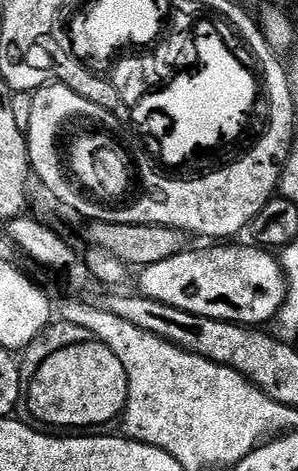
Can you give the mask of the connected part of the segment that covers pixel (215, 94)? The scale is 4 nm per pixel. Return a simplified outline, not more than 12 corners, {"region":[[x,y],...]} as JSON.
{"region":[[200,27],[200,75],[137,106],[176,163],[232,139],[254,79]]}

